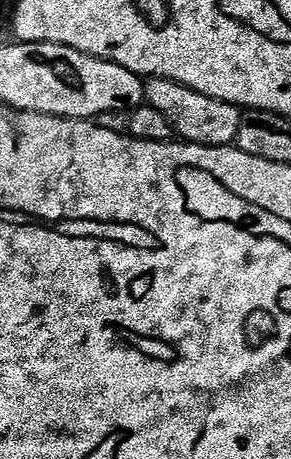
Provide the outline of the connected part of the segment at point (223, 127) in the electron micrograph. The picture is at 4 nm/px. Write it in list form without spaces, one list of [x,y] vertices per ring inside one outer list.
[[[149,78],[144,84],[144,98],[151,107],[164,114],[166,121],[172,123],[175,134],[181,140],[213,149],[228,149],[236,142],[242,118],[239,107],[206,97],[206,93],[198,93],[169,79]]]

